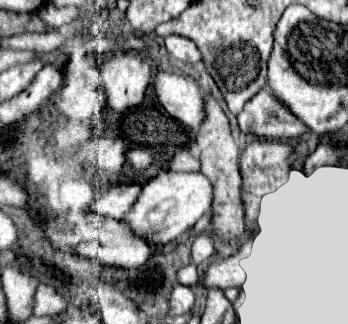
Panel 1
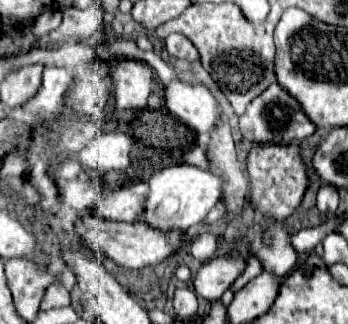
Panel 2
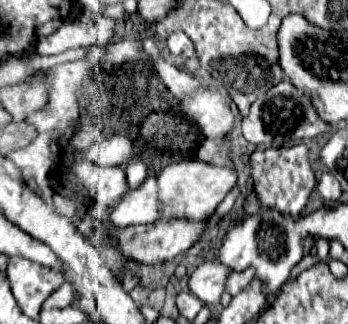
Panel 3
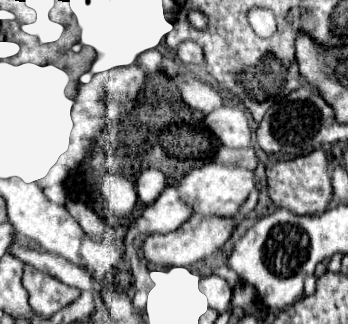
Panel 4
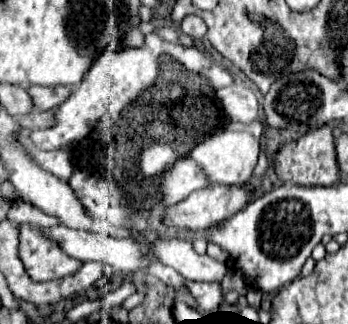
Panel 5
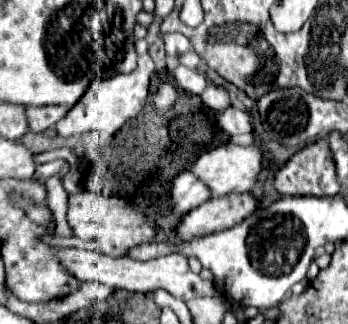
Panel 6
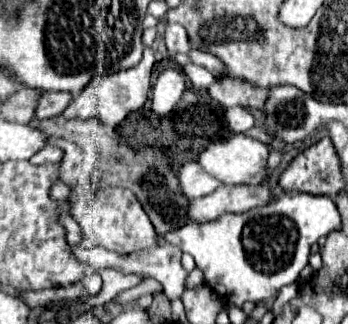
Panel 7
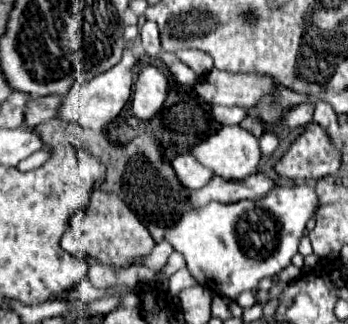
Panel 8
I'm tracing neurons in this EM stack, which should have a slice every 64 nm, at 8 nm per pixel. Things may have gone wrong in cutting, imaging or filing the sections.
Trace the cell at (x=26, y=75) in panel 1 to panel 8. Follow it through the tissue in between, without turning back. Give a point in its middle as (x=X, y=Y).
(x=46, y=109)

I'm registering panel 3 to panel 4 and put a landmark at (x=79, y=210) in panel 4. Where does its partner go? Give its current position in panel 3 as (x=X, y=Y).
(x=67, y=199)

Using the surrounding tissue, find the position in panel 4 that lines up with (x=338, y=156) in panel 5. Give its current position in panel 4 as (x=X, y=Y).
(x=338, y=177)

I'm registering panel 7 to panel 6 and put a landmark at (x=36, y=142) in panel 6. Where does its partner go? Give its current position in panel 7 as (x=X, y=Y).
(x=34, y=128)

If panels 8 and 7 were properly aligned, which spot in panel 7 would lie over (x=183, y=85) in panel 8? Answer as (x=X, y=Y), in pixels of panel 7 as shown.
(x=203, y=90)

